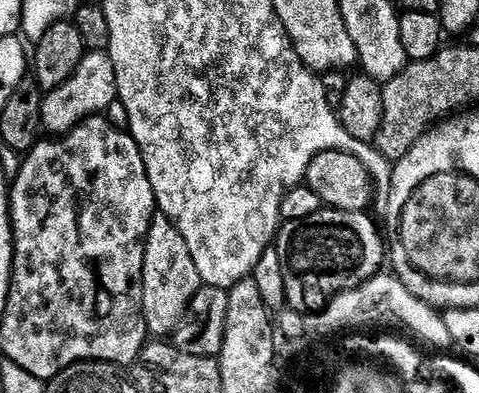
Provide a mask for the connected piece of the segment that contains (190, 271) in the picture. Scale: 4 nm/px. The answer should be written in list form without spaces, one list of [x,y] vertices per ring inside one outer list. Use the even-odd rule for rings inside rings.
[[[163,214],[152,217],[152,225],[148,231],[148,239],[144,242],[145,266],[142,270],[142,310],[146,318],[149,337],[171,337],[181,321],[188,313],[191,300],[201,288],[202,281],[198,274],[198,266],[194,266],[194,258],[190,258],[190,246],[186,246],[186,238]]]

